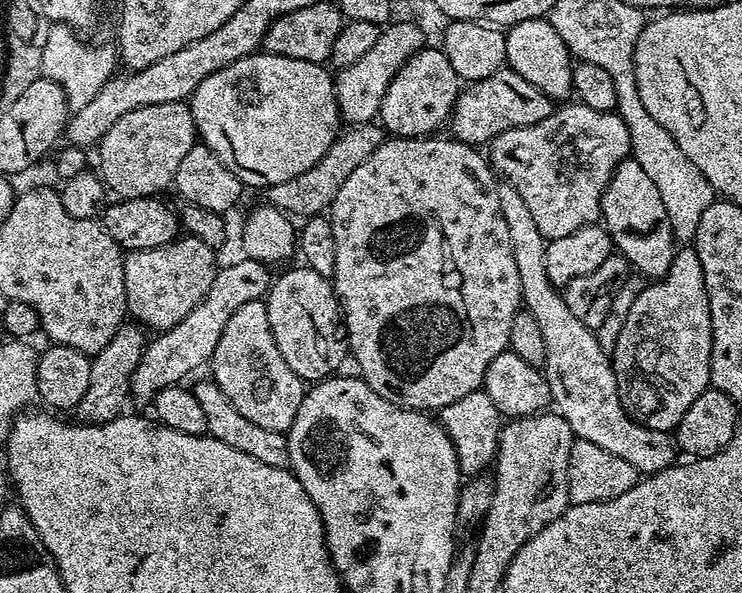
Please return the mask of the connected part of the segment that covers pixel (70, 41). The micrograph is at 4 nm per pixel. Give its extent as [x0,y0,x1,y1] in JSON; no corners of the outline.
[42,23,118,112]

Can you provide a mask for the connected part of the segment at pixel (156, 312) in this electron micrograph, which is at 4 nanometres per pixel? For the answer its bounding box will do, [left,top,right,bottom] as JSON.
[124,234,218,333]

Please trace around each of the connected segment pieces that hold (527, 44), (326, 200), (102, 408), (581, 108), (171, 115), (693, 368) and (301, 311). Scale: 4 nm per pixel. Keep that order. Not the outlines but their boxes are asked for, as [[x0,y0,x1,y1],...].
[[506,19,574,102],[267,122,386,218],[74,322,145,424],[486,102,631,241],[98,100,198,200],[610,246,712,433],[267,266,350,382]]

